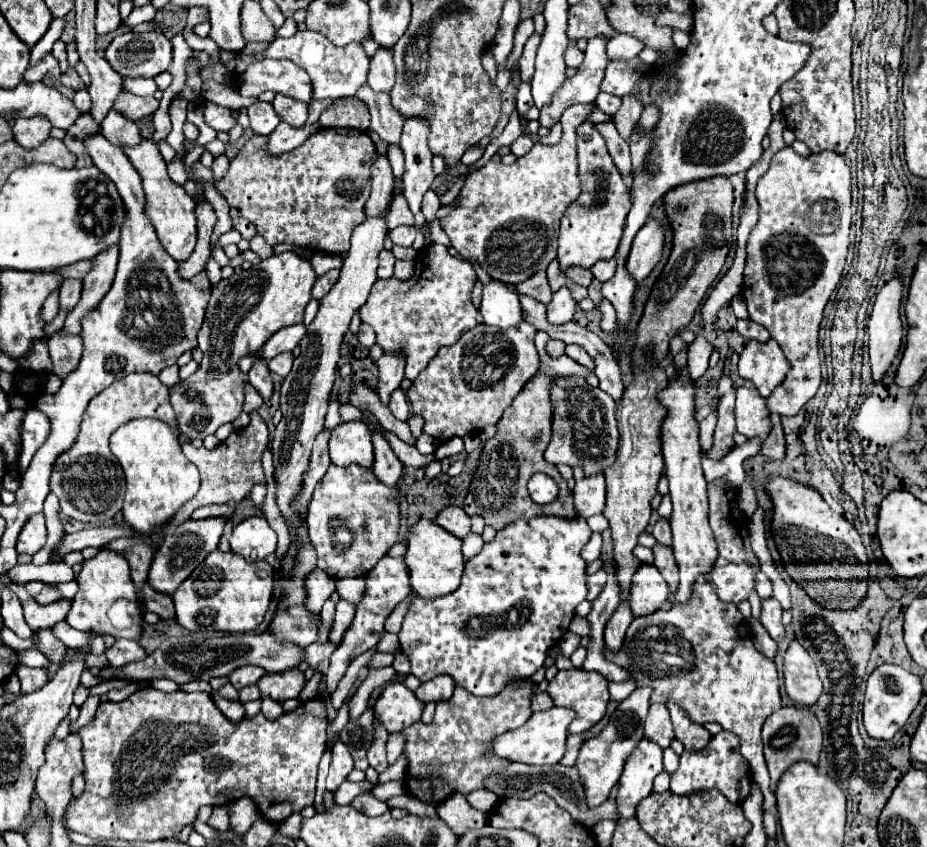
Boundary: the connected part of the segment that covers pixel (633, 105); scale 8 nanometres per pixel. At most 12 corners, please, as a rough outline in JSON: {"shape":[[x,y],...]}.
{"shape":[[623,98],[613,118],[621,138],[629,140],[643,108]]}

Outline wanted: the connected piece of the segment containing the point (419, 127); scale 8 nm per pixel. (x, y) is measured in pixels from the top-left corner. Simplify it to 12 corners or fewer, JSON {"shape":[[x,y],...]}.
{"shape":[[405,120],[403,196],[421,210],[431,188],[433,154],[423,120]]}

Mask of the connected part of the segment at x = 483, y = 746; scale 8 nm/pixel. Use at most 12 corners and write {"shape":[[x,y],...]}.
{"shape":[[535,684],[455,688],[403,730],[409,794],[439,804],[497,768],[491,740],[527,722]]}

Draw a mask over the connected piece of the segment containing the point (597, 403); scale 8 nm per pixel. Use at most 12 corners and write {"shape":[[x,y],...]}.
{"shape":[[553,376],[545,460],[615,460],[615,400],[585,376]]}

